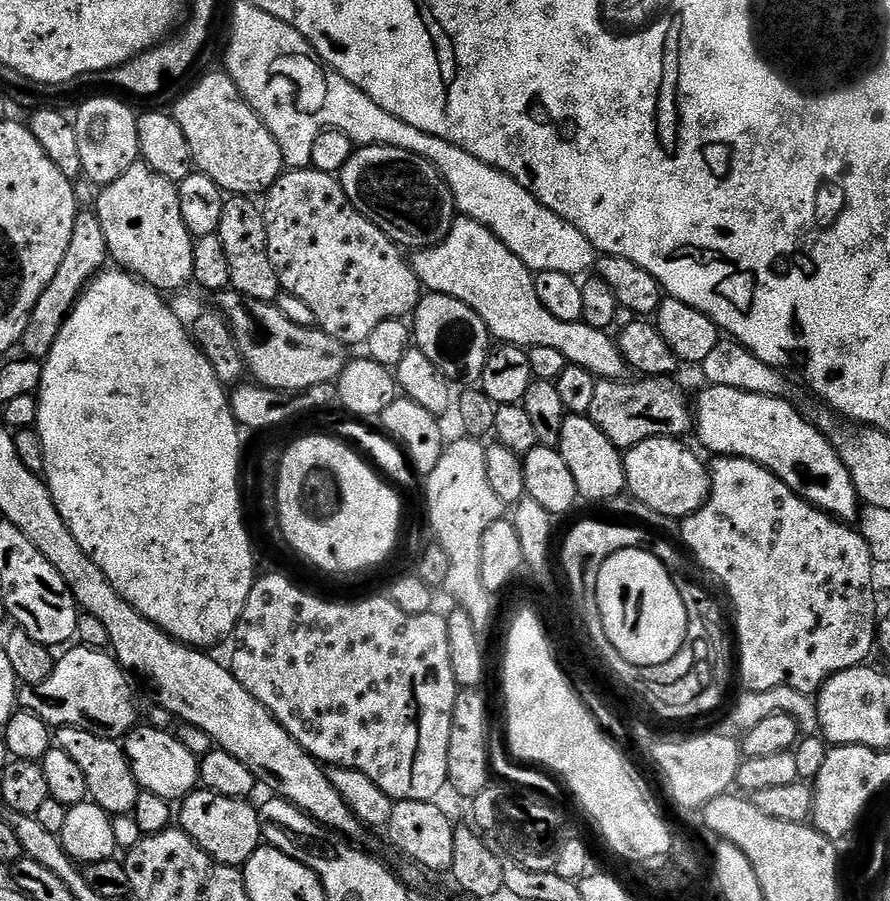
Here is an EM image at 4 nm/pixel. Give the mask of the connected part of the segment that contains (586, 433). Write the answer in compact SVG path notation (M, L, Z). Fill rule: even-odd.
M565 415L558 447L562 458L566 458L566 466L570 466L570 474L574 474L576 494L581 501L612 500L619 492L625 491L624 457L621 449L616 448L614 442L610 442L610 438L606 438L606 434L602 434L602 430L598 430L598 426L587 415Z

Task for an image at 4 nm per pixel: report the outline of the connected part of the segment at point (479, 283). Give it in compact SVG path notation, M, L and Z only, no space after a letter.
M467 218L457 219L452 225L450 234L441 244L433 248L421 248L413 251L410 263L414 274L420 279L421 285L428 292L446 294L450 298L458 298L458 302L466 302L470 310L474 310L482 318L488 328L488 335L500 344L517 344L519 348L531 350L542 346L554 346L565 358L569 365L585 368L590 375L600 380L623 380L629 375L628 363L622 358L620 345L615 339L608 337L609 333L603 328L595 328L583 322L558 322L542 302L538 302L538 290L532 269L526 267L502 241L486 226L477 220Z

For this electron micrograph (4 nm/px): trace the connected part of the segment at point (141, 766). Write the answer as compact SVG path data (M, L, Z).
M137 726L128 733L123 746L134 778L143 791L166 798L169 802L179 802L191 792L197 791L200 761L194 754L190 754L190 750L186 750L186 746L182 746L179 735L157 728Z

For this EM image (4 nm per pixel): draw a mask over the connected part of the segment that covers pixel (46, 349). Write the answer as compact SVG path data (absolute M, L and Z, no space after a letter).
M77 211L74 222L74 234L70 234L70 246L66 250L66 258L62 258L62 266L58 266L58 274L50 278L50 286L34 302L34 310L30 314L30 322L24 331L22 341L23 355L33 360L43 361L50 354L54 342L58 342L58 334L66 322L66 318L72 313L72 307L78 302L78 298L84 293L88 283L105 271L109 263L108 243L106 234L102 234L102 222L98 222L95 211Z

